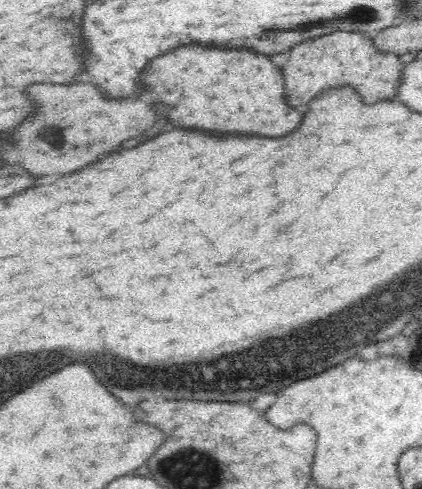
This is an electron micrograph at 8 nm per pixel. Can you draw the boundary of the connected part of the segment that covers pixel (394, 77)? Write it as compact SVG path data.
M335 32L293 46L291 58L283 68L285 96L287 102L297 108L313 100L325 88L349 85L357 89L357 93L363 96L363 102L367 104L379 101L381 98L395 98L405 65L401 63L399 55L383 53L375 48L375 41L367 38L365 33Z

